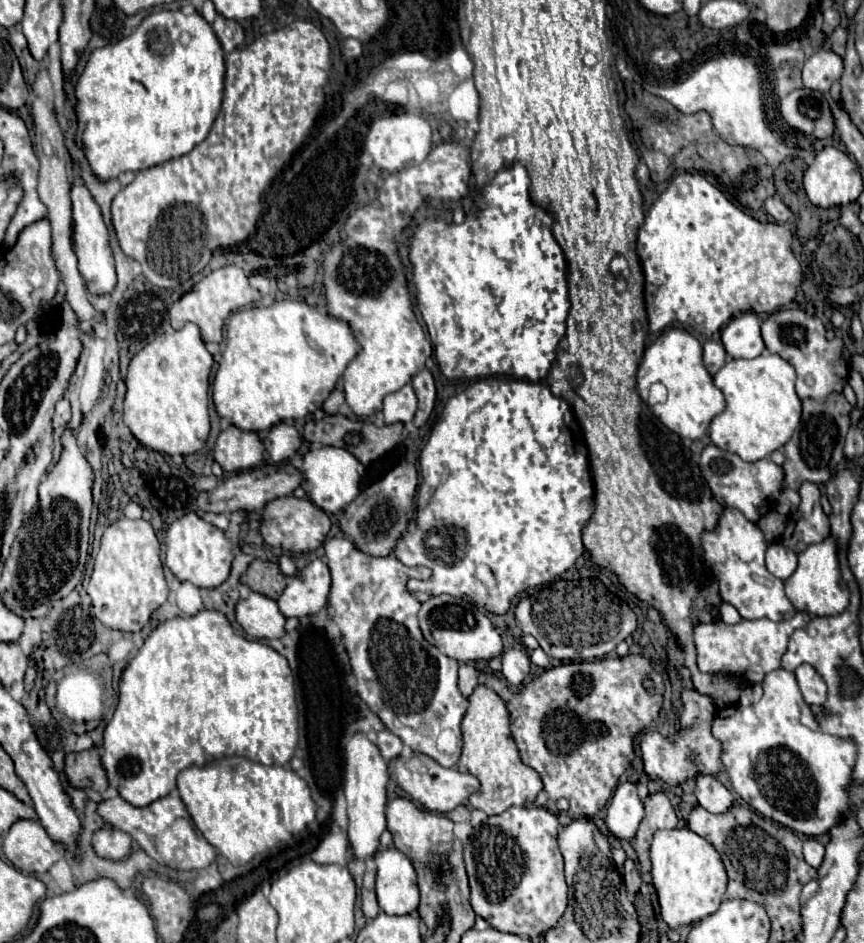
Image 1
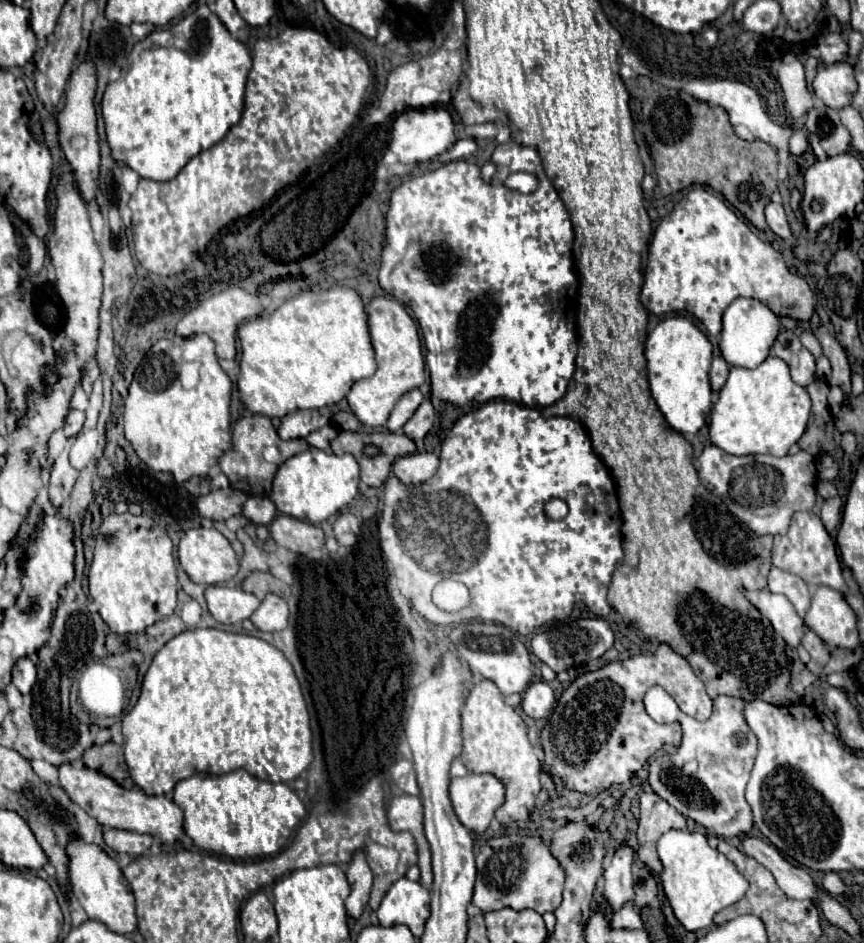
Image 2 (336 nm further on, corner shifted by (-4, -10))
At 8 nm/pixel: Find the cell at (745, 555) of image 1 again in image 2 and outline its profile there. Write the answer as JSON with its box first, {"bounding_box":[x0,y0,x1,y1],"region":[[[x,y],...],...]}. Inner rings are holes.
{"bounding_box":[741,589,805,647],"region":[[[741,589],[743,595],[749,599],[749,603],[761,611],[763,617],[767,617],[773,625],[773,631],[785,639],[787,645],[797,647],[803,637],[805,623],[797,615],[795,607],[785,595],[771,593],[769,589],[759,589],[759,591],[749,591]]]}

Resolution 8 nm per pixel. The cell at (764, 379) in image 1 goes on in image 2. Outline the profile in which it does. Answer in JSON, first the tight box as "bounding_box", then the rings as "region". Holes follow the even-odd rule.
{"bounding_box":[709,357,811,457],"region":[[[767,357],[755,369],[731,367],[727,383],[719,391],[719,399],[711,411],[709,437],[713,445],[731,455],[769,453],[783,457],[803,435],[809,411],[811,399],[805,387],[791,381],[787,363],[779,357]]]}

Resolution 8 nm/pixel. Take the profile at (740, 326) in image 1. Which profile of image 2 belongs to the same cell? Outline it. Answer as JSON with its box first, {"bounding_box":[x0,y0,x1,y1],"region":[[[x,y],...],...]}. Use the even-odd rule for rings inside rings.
{"bounding_box":[719,297,781,369],"region":[[[739,297],[723,313],[723,331],[719,343],[721,355],[729,365],[753,369],[769,357],[769,349],[779,333],[779,327],[781,327],[779,317],[767,305],[763,305],[759,299]]]}

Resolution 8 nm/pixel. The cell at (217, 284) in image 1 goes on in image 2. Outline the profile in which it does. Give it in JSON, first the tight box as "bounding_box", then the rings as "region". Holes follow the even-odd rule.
{"bounding_box":[177,287,263,359],"region":[[[227,287],[225,291],[211,295],[209,299],[201,301],[195,309],[191,309],[179,323],[177,323],[177,335],[179,337],[191,337],[197,333],[205,333],[215,341],[217,357],[219,359],[235,359],[235,331],[237,325],[249,317],[257,317],[263,311],[259,297],[243,291],[241,287]]]}

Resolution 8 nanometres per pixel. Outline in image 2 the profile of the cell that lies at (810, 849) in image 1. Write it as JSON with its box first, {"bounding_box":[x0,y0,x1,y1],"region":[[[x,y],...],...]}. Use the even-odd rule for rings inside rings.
{"bounding_box":[823,871,847,895],"region":[[[835,871],[825,873],[825,877],[823,877],[823,889],[825,889],[827,893],[831,893],[831,895],[841,895],[841,893],[847,891],[845,883],[839,879],[839,875],[837,875]]]}

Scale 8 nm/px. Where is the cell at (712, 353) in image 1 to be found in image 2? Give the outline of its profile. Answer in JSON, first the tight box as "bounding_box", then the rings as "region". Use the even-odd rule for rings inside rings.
{"bounding_box":[709,357,729,393],"region":[[[715,357],[711,363],[711,371],[709,371],[709,379],[711,379],[711,389],[717,393],[723,383],[727,381],[727,373],[729,373],[729,365],[723,357]]]}

